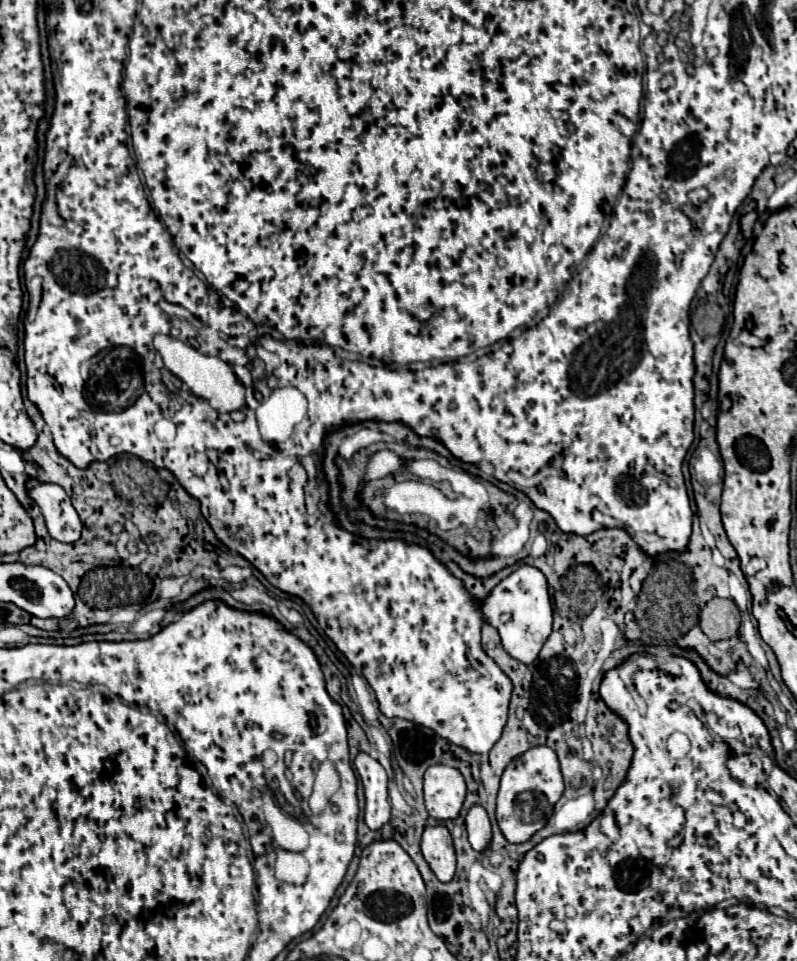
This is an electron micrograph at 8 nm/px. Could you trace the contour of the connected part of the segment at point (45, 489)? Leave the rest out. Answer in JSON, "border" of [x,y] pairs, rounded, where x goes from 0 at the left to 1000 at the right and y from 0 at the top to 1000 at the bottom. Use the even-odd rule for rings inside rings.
{"border":[[[40,501],[35,507],[43,507],[40,513],[50,513],[43,515],[43,519],[48,521],[53,536],[58,540],[58,548],[60,555],[78,565],[93,565],[100,561],[100,553],[103,553],[103,542],[95,534],[95,530],[88,523],[88,517],[80,513],[80,509],[75,505],[68,503],[48,503]],[[53,517],[58,517],[58,521],[53,523]]]}

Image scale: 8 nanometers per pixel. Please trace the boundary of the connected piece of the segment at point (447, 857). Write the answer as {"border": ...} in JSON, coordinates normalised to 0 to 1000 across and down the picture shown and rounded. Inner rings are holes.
{"border":[[[557,858],[535,861],[529,869],[529,888],[545,911],[562,919],[572,908],[572,888],[565,865]]]}

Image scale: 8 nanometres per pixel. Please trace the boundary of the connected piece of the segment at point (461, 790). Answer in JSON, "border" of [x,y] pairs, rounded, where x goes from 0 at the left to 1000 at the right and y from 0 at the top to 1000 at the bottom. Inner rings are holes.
{"border":[[[560,796],[537,798],[532,804],[532,831],[540,850],[550,854],[572,852],[582,838],[585,813]]]}

